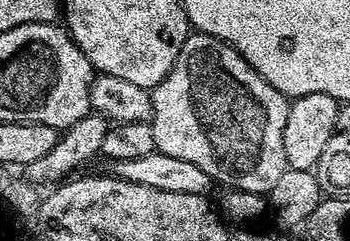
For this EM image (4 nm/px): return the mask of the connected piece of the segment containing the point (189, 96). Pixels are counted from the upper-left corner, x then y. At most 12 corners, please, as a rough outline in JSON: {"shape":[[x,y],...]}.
{"shape":[[194,32],[152,90],[156,149],[230,190],[286,172],[291,101]]}

